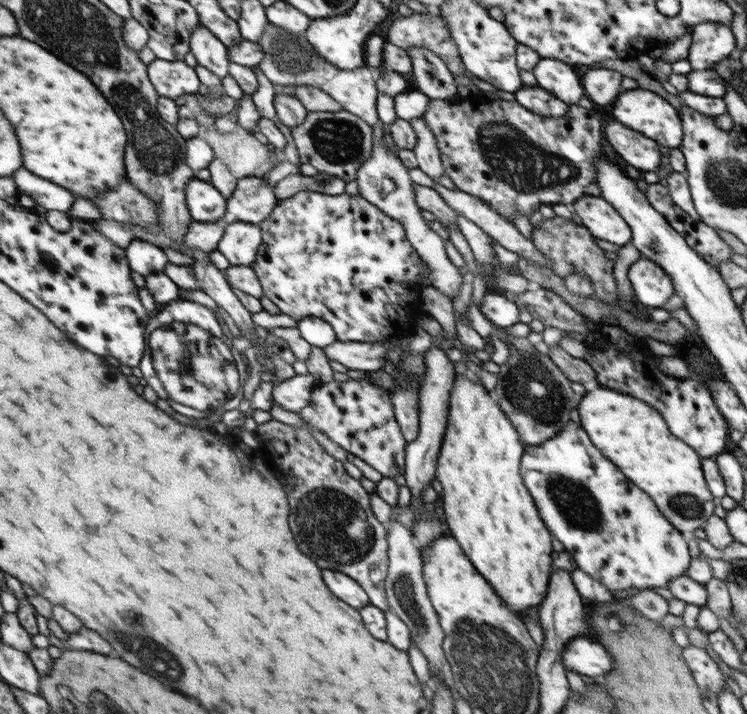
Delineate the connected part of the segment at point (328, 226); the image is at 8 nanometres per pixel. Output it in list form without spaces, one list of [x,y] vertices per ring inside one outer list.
[[[298,192],[278,202],[268,218],[258,225],[262,240],[250,267],[259,278],[263,294],[282,314],[292,316],[296,322],[306,317],[321,318],[332,326],[338,341],[376,343],[382,336],[394,332],[394,322],[398,316],[404,316],[410,306],[416,306],[419,313],[421,291],[431,285],[431,268],[412,246],[402,223],[360,194],[330,196]]]

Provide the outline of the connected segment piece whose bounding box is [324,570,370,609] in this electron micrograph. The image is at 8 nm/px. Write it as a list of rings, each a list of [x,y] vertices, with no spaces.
[[[324,570],[324,578],[328,578],[328,586],[332,586],[332,594],[336,594],[340,600],[348,602],[350,606],[361,609],[369,604],[370,596],[367,591],[351,575],[344,574],[342,571]]]

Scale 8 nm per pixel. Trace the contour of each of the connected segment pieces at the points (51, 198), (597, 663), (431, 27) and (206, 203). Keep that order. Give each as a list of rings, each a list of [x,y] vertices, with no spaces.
[[[20,168],[16,176],[12,176],[19,187],[19,194],[29,195],[36,204],[45,207],[47,210],[60,210],[69,212],[76,202],[77,195],[68,188],[54,184],[52,180],[40,178],[38,174],[30,172],[28,168]]]
[[[577,637],[565,647],[562,663],[566,670],[572,670],[585,679],[602,676],[614,668],[614,660],[606,648],[586,637]]]
[[[433,8],[423,13],[413,12],[410,17],[396,15],[388,28],[387,42],[407,50],[408,47],[424,47],[438,55],[452,76],[464,75],[464,62],[459,47],[452,40],[446,22]]]
[[[197,177],[188,184],[187,200],[196,221],[207,223],[222,220],[226,213],[227,198],[210,182]]]

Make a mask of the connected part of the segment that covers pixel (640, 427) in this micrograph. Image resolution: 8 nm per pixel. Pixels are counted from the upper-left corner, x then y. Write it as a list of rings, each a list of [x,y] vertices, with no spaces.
[[[599,385],[596,390],[586,392],[578,412],[584,430],[592,434],[596,448],[606,458],[612,458],[640,490],[648,490],[648,494],[656,498],[656,506],[676,528],[690,535],[696,528],[703,528],[714,515],[713,494],[704,482],[698,452],[668,432],[668,426],[656,408],[634,396]]]

